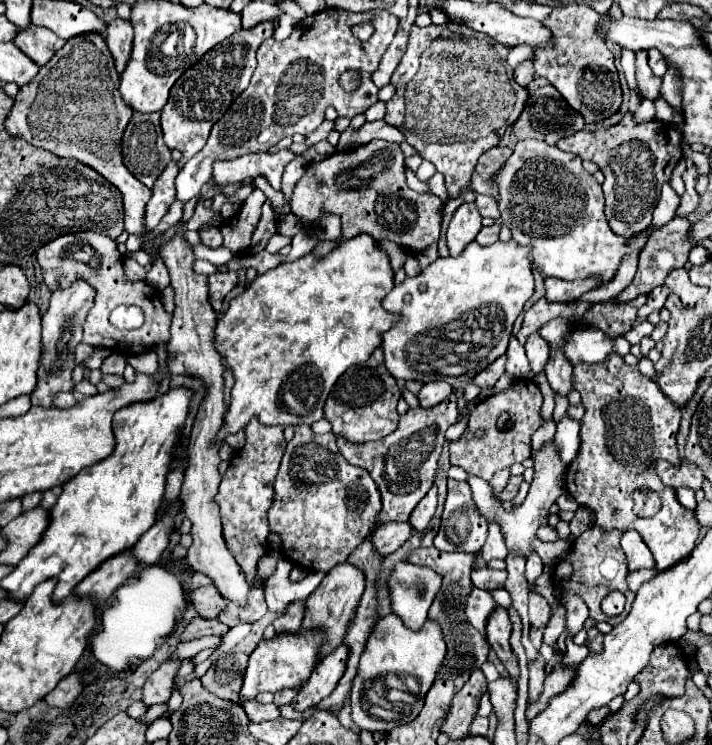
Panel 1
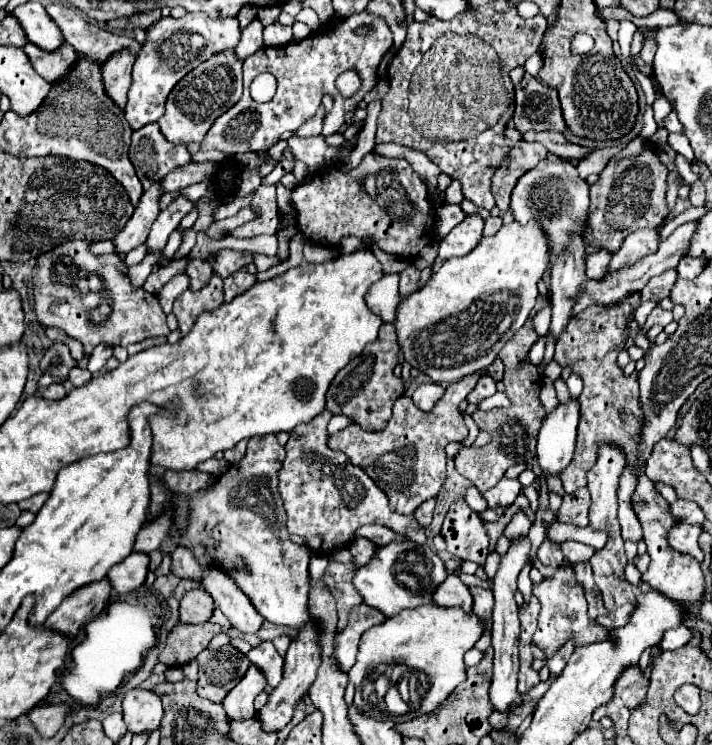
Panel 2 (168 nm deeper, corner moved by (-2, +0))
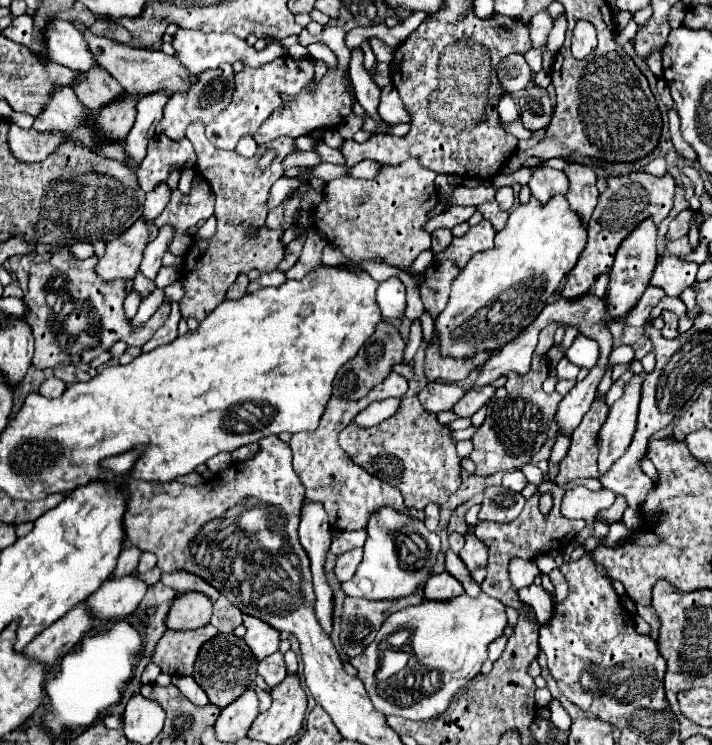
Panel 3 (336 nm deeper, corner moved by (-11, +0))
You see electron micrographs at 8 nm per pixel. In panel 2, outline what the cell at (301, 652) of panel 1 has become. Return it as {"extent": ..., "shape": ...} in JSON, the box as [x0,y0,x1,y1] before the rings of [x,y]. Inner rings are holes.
{"extent":[222,666,266,720],"shape":[[[250,666],[244,678],[232,688],[232,692],[222,702],[226,708],[226,714],[232,716],[232,720],[248,720],[254,718],[254,698],[264,690],[266,676],[258,666]]]}

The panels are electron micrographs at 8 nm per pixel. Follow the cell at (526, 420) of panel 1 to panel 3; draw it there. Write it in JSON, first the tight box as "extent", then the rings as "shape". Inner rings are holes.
{"extent":[469,324,563,476],"shape":[[[549,324],[541,330],[539,344],[533,352],[531,370],[525,376],[519,376],[515,372],[507,372],[505,374],[507,376],[507,382],[505,382],[507,396],[501,400],[491,400],[487,404],[485,422],[477,428],[477,432],[471,438],[473,452],[469,458],[475,462],[477,476],[491,476],[501,470],[511,472],[511,470],[521,468],[523,464],[527,464],[533,458],[533,454],[539,452],[539,448],[547,440],[547,434],[551,428],[549,424],[555,418],[559,400],[563,400],[561,394],[557,394],[557,392],[545,394],[541,388],[545,378],[549,376],[549,366],[547,366],[545,354],[553,346],[555,330],[557,330],[557,324]]]}

